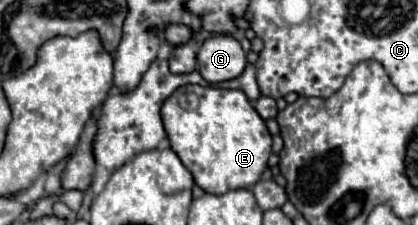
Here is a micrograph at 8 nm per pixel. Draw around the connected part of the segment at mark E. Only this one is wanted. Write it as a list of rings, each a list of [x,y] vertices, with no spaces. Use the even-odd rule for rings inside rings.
[[[181,86],[163,102],[161,118],[173,152],[193,174],[195,184],[207,194],[251,188],[261,178],[271,154],[271,134],[243,90]],[[193,98],[197,98],[197,104],[185,108],[183,100],[189,104]]]

